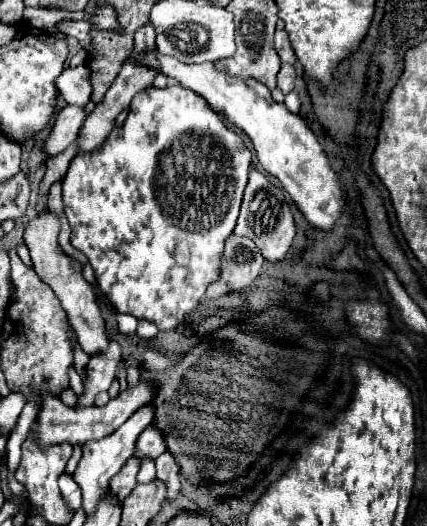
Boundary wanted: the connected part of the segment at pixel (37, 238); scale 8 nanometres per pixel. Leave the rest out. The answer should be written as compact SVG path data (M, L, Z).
M45 209L43 213L39 213L35 219L31 219L25 227L23 239L25 245L29 249L31 261L33 261L33 269L35 273L41 277L41 281L45 285L51 287L51 291L55 293L55 297L61 301L61 307L67 313L67 319L71 323L71 327L77 333L77 341L81 345L81 349L93 357L97 351L105 349L109 343L109 333L105 329L105 323L101 319L101 311L97 305L97 297L91 289L91 285L83 279L81 275L81 265L79 261L75 261L73 257L65 255L63 249L59 247L59 231L61 231L61 223L59 223L59 215L51 209Z

